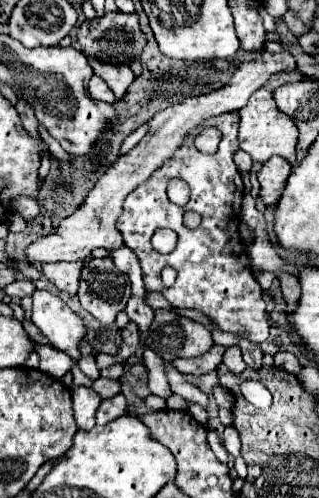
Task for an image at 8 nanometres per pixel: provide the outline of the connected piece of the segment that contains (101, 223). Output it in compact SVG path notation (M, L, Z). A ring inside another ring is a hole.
M266 42L264 50L260 52L260 58L256 62L240 64L236 68L234 76L230 78L232 80L230 84L226 84L210 94L186 98L186 100L158 112L148 122L148 134L138 142L136 148L132 148L128 154L120 156L118 162L108 168L108 172L90 190L82 208L76 210L70 218L66 218L54 230L54 234L38 238L36 242L32 242L28 246L26 254L28 254L30 262L40 262L40 264L44 264L44 262L76 262L76 260L86 258L94 248L106 248L106 250L120 248L124 242L122 242L122 234L116 230L116 220L122 214L124 198L134 190L134 186L142 184L154 170L158 170L176 152L176 148L180 146L184 136L194 126L204 124L204 120L210 116L240 110L242 106L246 106L252 92L262 88L272 74L282 72L282 70L294 70L294 68L296 68L296 62L288 50L284 50L278 42Z

